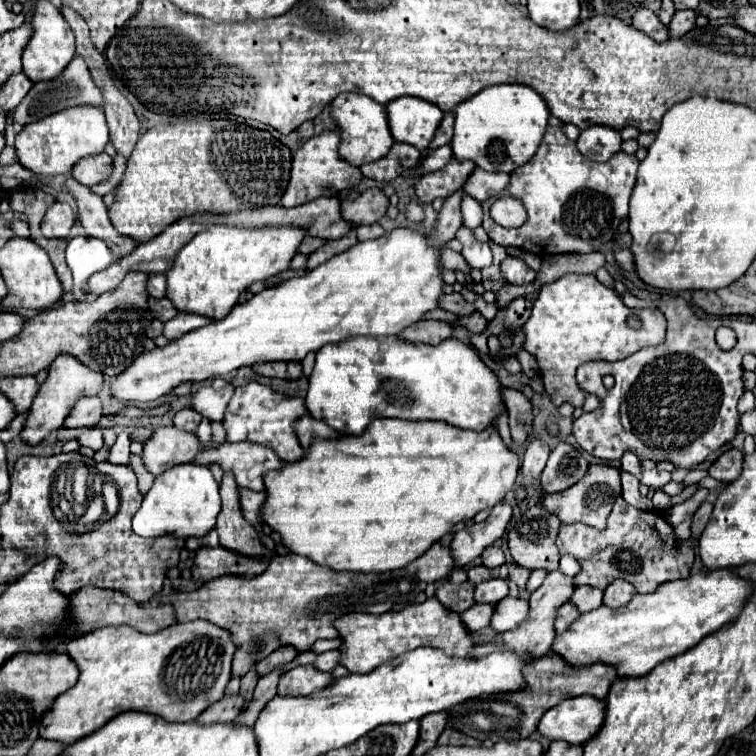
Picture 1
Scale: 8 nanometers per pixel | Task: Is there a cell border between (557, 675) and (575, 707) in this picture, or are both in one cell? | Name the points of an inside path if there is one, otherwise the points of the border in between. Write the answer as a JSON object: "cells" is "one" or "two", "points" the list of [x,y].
{"cells":"two","points":[[537,731],[541,717],[549,709],[552,709],[565,699],[591,696],[596,697],[598,700],[606,700]]}

